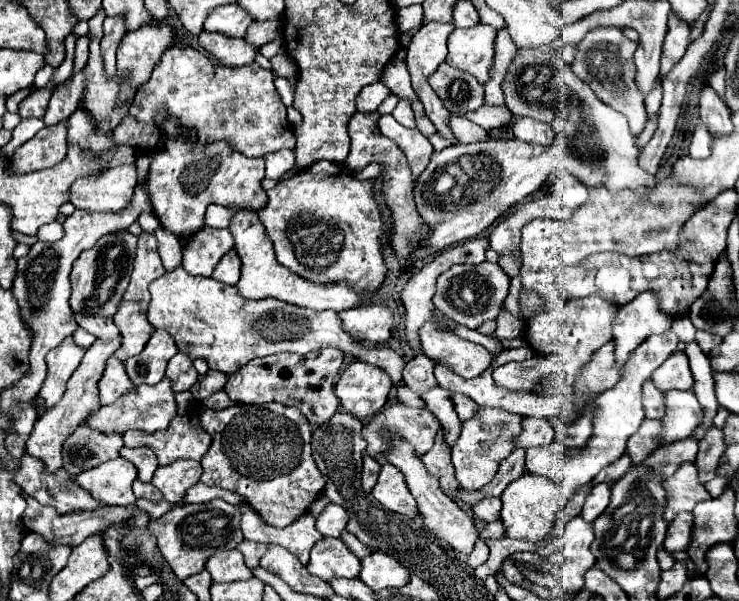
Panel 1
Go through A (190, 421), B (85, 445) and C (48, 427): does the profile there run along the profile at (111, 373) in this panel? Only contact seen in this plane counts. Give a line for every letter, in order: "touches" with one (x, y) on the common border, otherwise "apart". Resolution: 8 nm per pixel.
A: apart
B: apart
C: touches (99, 378)

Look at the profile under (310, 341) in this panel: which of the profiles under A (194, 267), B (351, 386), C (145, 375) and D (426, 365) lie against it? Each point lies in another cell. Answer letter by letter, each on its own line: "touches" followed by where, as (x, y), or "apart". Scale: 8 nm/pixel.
A: touches (193, 274)
B: touches (376, 366)
C: touches (170, 334)
D: touches (402, 370)

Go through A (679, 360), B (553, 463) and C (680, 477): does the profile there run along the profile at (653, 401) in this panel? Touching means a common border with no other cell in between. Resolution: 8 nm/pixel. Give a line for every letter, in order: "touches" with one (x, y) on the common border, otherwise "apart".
A: touches (657, 385)
B: apart
C: apart

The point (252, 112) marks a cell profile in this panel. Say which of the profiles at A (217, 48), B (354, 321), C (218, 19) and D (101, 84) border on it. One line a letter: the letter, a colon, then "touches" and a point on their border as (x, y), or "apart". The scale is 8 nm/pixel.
A: touches (225, 64)
B: apart
C: apart
D: touches (125, 116)

